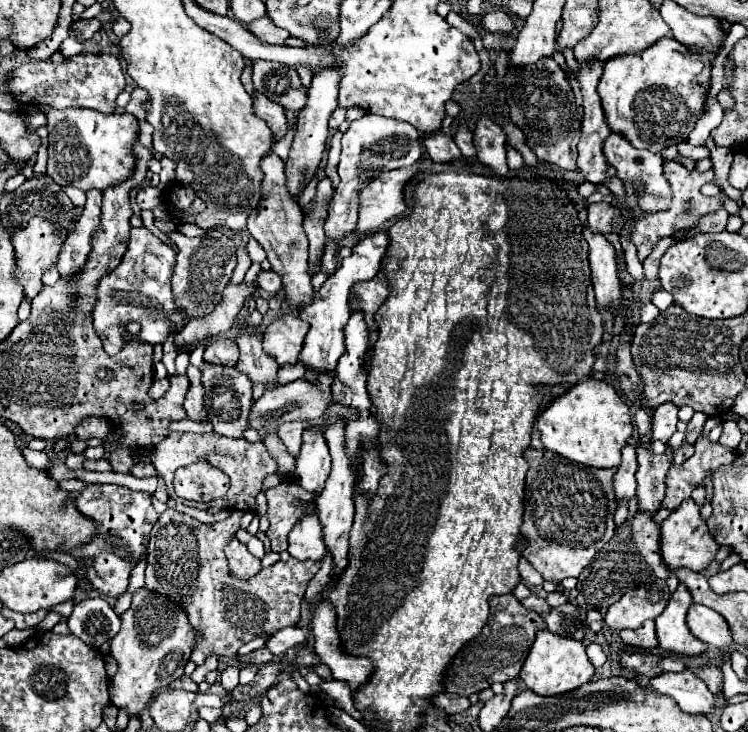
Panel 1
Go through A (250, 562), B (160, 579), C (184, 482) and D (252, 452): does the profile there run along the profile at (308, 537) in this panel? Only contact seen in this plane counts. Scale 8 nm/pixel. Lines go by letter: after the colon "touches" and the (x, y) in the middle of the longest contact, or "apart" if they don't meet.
A: apart
B: touches (304, 560)
C: apart
D: apart

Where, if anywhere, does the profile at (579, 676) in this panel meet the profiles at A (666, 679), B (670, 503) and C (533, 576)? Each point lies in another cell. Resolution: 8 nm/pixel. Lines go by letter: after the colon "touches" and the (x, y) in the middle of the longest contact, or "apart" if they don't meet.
A: apart
B: apart
C: apart

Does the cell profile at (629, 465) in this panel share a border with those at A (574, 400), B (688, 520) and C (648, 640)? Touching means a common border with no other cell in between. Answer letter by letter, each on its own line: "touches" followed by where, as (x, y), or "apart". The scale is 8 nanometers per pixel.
A: touches (620, 454)
B: apart
C: apart

